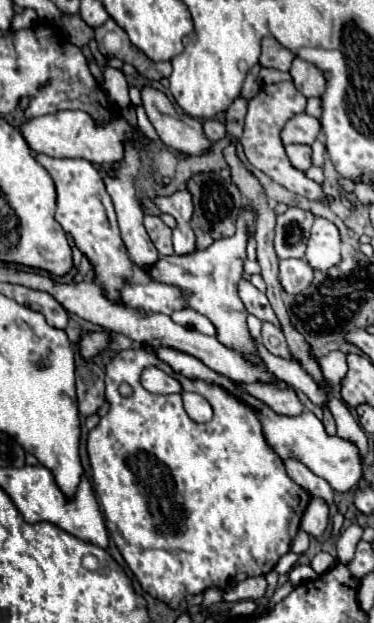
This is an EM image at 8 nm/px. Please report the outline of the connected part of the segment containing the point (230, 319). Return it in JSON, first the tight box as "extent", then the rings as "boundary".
{"extent":[148,208,262,364],"boundary":[[[242,208],[238,222],[236,222],[236,234],[230,238],[222,238],[216,240],[208,250],[196,250],[194,256],[168,256],[168,258],[160,258],[158,264],[154,264],[148,270],[148,276],[166,284],[174,284],[178,288],[182,288],[190,300],[190,308],[204,314],[216,328],[216,338],[220,344],[224,344],[226,348],[238,352],[244,360],[248,360],[250,364],[262,364],[260,352],[258,352],[258,342],[250,336],[250,330],[246,326],[246,308],[238,296],[236,284],[242,278],[242,266],[246,260],[246,244],[248,238],[254,232],[254,218],[256,212],[252,208]]]}

